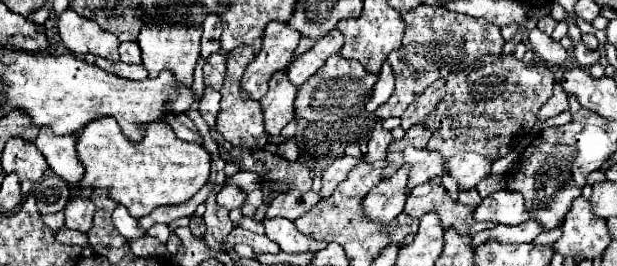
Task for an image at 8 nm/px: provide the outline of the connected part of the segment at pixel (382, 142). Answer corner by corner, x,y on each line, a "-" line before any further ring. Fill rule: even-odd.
382,120
376,122
372,130
372,138
368,140
368,152
366,152
366,162
370,160
384,160
386,158
386,148
392,142
392,132
382,126

